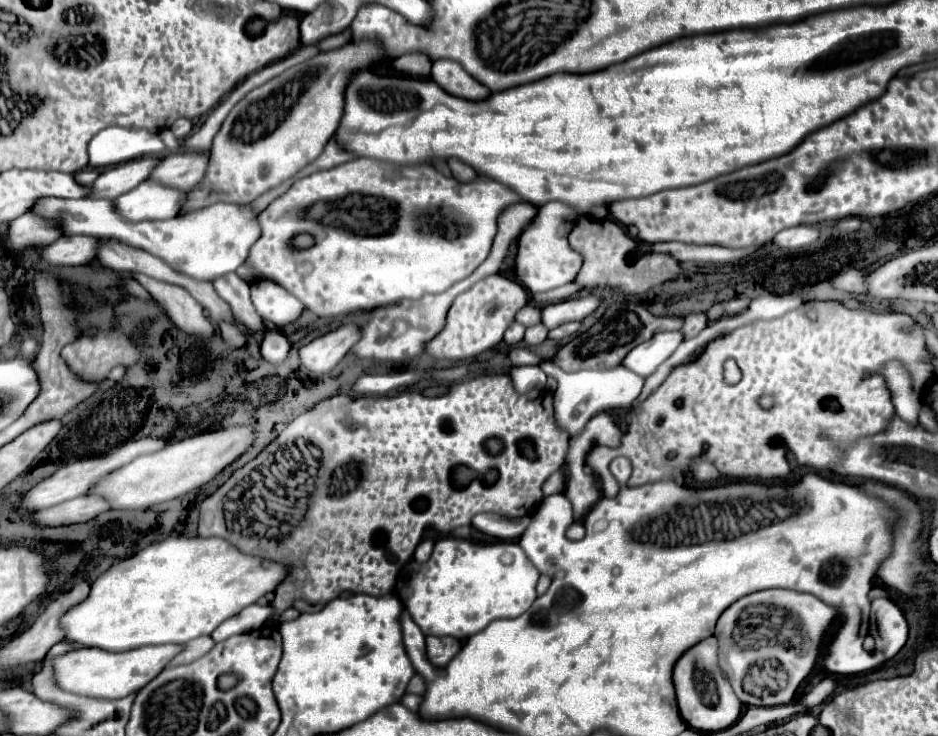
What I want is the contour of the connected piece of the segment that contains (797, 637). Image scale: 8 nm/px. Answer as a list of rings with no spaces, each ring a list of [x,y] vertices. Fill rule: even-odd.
[[[789,589],[757,591],[725,609],[715,627],[715,637],[719,641],[719,665],[741,703],[765,707],[791,703],[803,679],[813,671],[815,661],[823,651],[823,637],[833,627],[837,615],[837,607],[823,603],[815,595]],[[763,661],[777,661],[781,669],[785,669],[787,685],[781,691],[773,693],[773,687],[753,689],[755,693],[745,689],[749,669]]]

